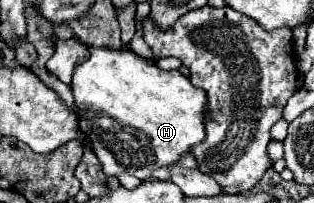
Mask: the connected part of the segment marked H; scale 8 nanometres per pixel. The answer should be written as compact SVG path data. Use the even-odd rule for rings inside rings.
M90 47L90 59L74 69L72 95L80 111L80 129L90 139L106 175L118 177L120 173L128 173L140 181L148 181L154 169L176 163L182 153L190 153L192 145L204 141L206 93L194 87L180 71L164 71L154 61L146 61L130 49Z

